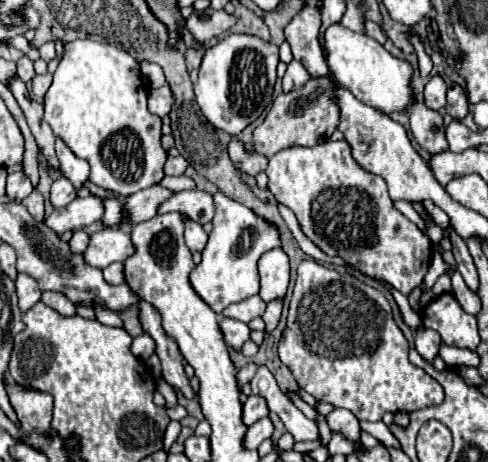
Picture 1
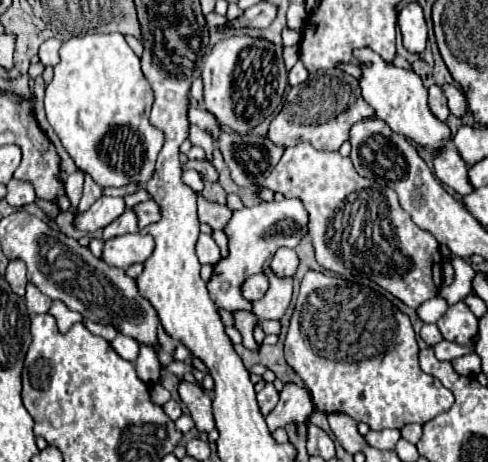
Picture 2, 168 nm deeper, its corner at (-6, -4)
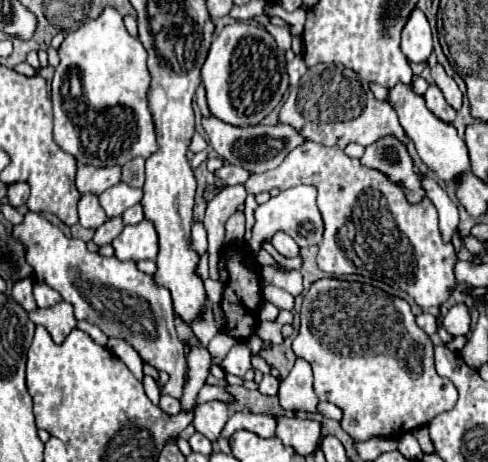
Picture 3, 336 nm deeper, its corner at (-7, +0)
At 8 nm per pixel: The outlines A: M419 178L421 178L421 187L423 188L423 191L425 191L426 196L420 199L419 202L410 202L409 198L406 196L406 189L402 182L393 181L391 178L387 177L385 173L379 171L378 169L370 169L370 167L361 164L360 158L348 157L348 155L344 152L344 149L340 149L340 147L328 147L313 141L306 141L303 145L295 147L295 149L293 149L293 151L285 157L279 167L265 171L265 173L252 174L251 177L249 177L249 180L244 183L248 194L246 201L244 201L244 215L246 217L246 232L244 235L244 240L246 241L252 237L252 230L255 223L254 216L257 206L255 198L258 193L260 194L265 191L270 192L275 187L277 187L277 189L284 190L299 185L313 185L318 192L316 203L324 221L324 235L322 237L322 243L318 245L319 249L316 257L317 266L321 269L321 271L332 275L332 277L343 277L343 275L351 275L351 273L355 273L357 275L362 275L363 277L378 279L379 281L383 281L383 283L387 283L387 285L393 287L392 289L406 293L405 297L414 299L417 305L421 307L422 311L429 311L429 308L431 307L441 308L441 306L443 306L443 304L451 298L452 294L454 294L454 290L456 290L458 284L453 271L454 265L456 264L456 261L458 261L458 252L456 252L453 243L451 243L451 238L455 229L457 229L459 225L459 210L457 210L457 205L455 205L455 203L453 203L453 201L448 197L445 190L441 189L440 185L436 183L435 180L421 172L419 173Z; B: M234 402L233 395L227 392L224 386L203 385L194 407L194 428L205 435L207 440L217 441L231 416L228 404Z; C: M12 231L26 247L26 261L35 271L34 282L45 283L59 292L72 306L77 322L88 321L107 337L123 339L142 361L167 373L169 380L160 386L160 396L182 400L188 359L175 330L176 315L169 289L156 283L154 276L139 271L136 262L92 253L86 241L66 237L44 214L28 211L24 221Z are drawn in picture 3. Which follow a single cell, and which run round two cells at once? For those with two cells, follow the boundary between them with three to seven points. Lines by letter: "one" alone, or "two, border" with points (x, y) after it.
A: two, border (426, 195), (436, 208), (437, 223), (441, 237), (450, 242)
B: two, border (227, 404), (219, 400), (209, 400), (196, 406)
C: one

